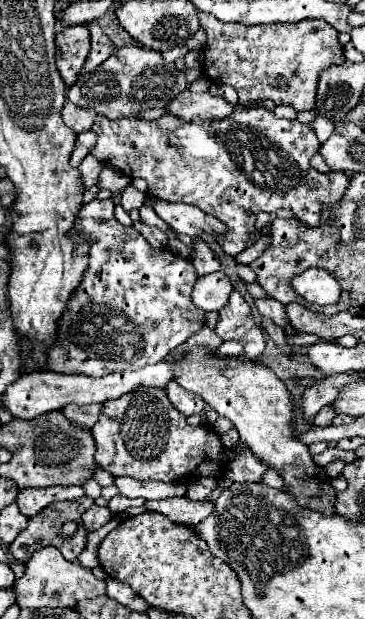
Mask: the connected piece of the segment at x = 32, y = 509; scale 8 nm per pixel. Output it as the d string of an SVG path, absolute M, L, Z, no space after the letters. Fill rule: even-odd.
M46 487L46 489L26 489L20 491L16 503L26 517L38 515L44 507L56 501L72 501L84 495L82 487Z

